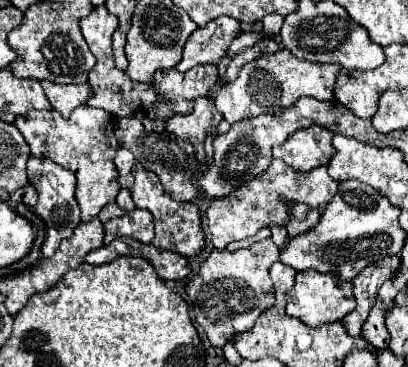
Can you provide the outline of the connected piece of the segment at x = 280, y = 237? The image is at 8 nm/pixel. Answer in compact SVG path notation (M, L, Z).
M270 225L270 233L272 233L274 243L276 243L280 249L284 249L284 245L288 243L288 233L286 233L286 229L280 227L280 225Z

